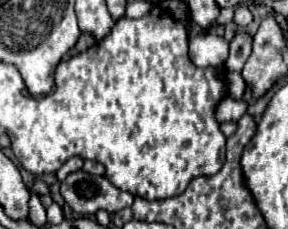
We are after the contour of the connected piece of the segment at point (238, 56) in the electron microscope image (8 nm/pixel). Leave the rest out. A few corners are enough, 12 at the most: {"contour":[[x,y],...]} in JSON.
{"contour":[[239,33],[231,41],[227,71],[241,71],[251,55],[251,37]]}

